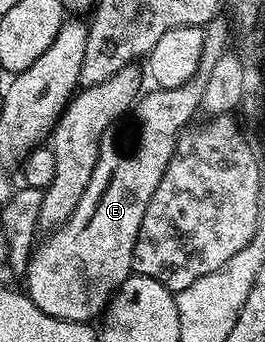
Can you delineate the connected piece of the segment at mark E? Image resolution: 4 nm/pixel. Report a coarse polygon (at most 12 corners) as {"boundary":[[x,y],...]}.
{"boundary":[[231,23],[202,27],[197,76],[138,98],[75,210],[37,243],[25,293],[89,323],[134,269],[178,135]]}

